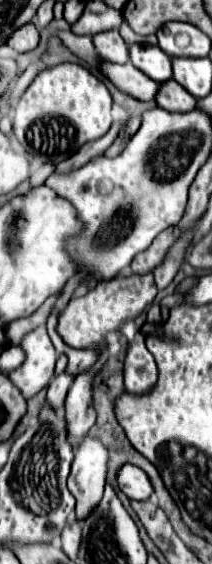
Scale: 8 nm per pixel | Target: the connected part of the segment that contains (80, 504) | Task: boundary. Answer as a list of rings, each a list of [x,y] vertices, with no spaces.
[[[85,436],[75,448],[75,460],[69,474],[69,490],[77,500],[75,514],[79,520],[95,508],[99,496],[103,496],[103,486],[107,478],[109,450],[97,436]]]

